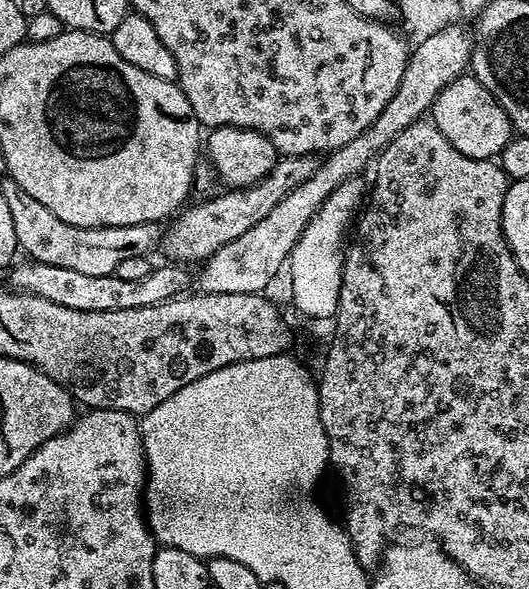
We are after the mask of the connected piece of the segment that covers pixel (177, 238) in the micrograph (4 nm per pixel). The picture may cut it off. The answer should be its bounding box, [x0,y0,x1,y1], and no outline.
[162,156,318,263]

